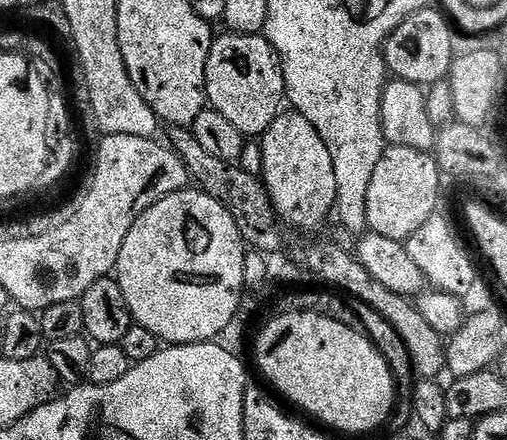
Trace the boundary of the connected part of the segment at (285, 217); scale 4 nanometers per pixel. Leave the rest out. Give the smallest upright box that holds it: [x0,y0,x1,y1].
[261,113,337,228]

